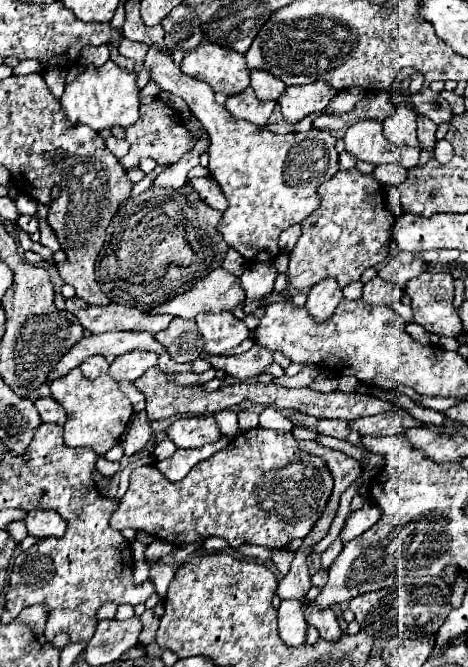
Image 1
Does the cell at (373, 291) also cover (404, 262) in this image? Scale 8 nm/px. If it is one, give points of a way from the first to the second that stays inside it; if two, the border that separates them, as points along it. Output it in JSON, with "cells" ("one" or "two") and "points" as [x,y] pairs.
{"cells":"two","points":[[378,275],[380,277],[383,277],[386,281],[391,281],[392,283],[395,283],[396,285],[399,285],[401,288],[404,289]]}

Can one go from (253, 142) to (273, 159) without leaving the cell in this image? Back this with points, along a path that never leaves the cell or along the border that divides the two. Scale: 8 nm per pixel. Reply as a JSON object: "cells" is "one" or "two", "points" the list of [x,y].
{"cells":"one","points":[[262,150]]}

